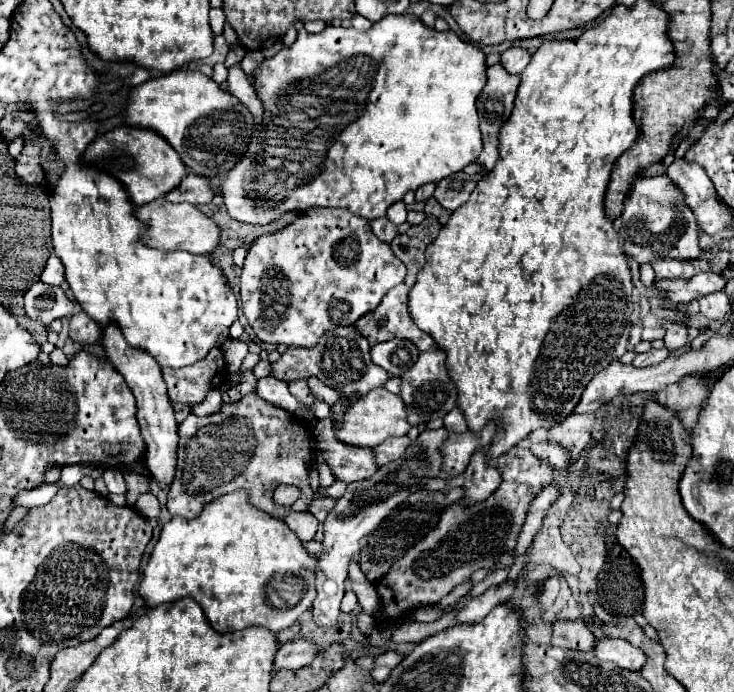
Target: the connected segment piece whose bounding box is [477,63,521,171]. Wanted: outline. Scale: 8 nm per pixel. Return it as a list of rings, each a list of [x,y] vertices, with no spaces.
[[[497,63],[497,65],[491,65],[491,79],[487,81],[483,93],[479,95],[479,101],[477,101],[477,109],[479,109],[479,117],[481,117],[481,133],[483,133],[483,153],[477,157],[477,163],[483,165],[483,169],[491,171],[495,167],[495,161],[497,161],[497,145],[499,145],[499,129],[501,125],[509,119],[511,115],[511,109],[513,109],[513,101],[515,101],[515,95],[517,95],[517,87],[519,87],[519,81],[521,77],[519,75],[511,75],[507,73],[507,69]]]

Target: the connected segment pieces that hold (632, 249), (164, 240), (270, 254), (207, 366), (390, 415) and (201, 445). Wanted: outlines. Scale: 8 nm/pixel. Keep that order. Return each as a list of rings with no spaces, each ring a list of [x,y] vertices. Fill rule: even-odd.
[[[667,175],[657,177],[639,177],[625,197],[623,225],[619,229],[619,239],[629,257],[639,265],[655,263],[663,259],[697,259],[701,253],[699,247],[699,225],[687,209],[683,193],[679,193]]]
[[[157,199],[137,209],[135,215],[149,225],[149,231],[145,235],[147,245],[161,251],[187,251],[193,255],[207,255],[213,253],[221,243],[221,227],[189,203],[169,203]]]
[[[311,207],[295,215],[293,223],[275,233],[261,235],[249,245],[241,273],[243,313],[255,335],[265,343],[285,343],[289,347],[313,347],[319,337],[335,327],[353,325],[359,317],[373,311],[389,289],[405,279],[405,263],[395,257],[389,243],[377,239],[369,221],[347,209]]]
[[[209,351],[209,355],[191,367],[163,369],[163,379],[169,389],[169,401],[173,405],[191,405],[205,399],[205,395],[221,387],[229,379],[223,351]]]
[[[377,387],[351,405],[347,417],[343,419],[343,425],[335,425],[335,435],[339,437],[339,441],[347,441],[349,445],[377,447],[387,437],[407,435],[409,429],[411,425],[407,421],[407,405],[403,403],[403,399],[395,393],[389,393],[385,387]]]
[[[249,393],[239,399],[239,403],[223,403],[221,409],[207,417],[195,417],[189,413],[183,423],[179,423],[179,451],[177,451],[177,475],[171,483],[169,497],[167,497],[167,509],[173,517],[183,519],[195,519],[203,511],[203,507],[221,495],[233,493],[235,489],[247,489],[251,503],[265,513],[271,513],[273,517],[285,519],[291,511],[307,511],[309,503],[313,501],[313,491],[309,487],[309,469],[311,463],[307,461],[311,455],[317,453],[317,441],[313,435],[313,429],[293,413],[265,401],[257,393]],[[277,485],[295,485],[303,491],[303,495],[291,505],[281,507],[273,503],[273,491]]]

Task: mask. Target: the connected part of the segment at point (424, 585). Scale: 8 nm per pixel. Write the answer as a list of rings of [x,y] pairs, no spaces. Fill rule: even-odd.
[[[513,447],[497,459],[497,467],[503,473],[503,485],[495,489],[485,501],[467,503],[459,499],[451,503],[439,525],[415,545],[403,559],[399,559],[379,581],[377,593],[383,603],[383,609],[375,613],[377,621],[387,617],[399,617],[403,611],[409,611],[419,605],[433,605],[451,593],[457,585],[471,579],[479,569],[497,567],[501,553],[511,553],[517,547],[519,533],[523,529],[529,505],[533,497],[555,477],[555,467],[531,453],[531,449]]]

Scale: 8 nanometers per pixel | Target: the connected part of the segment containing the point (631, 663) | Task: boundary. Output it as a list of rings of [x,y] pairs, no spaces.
[[[599,639],[599,647],[595,647],[595,653],[601,661],[611,661],[631,671],[639,671],[647,661],[647,655],[627,639]]]

